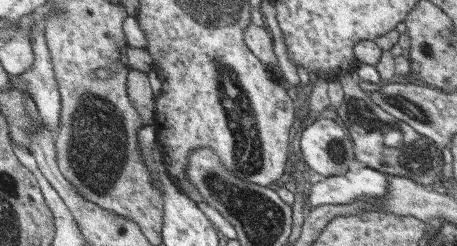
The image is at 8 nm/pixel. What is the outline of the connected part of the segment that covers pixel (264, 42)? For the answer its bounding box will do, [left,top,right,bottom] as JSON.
[244,22,284,82]

